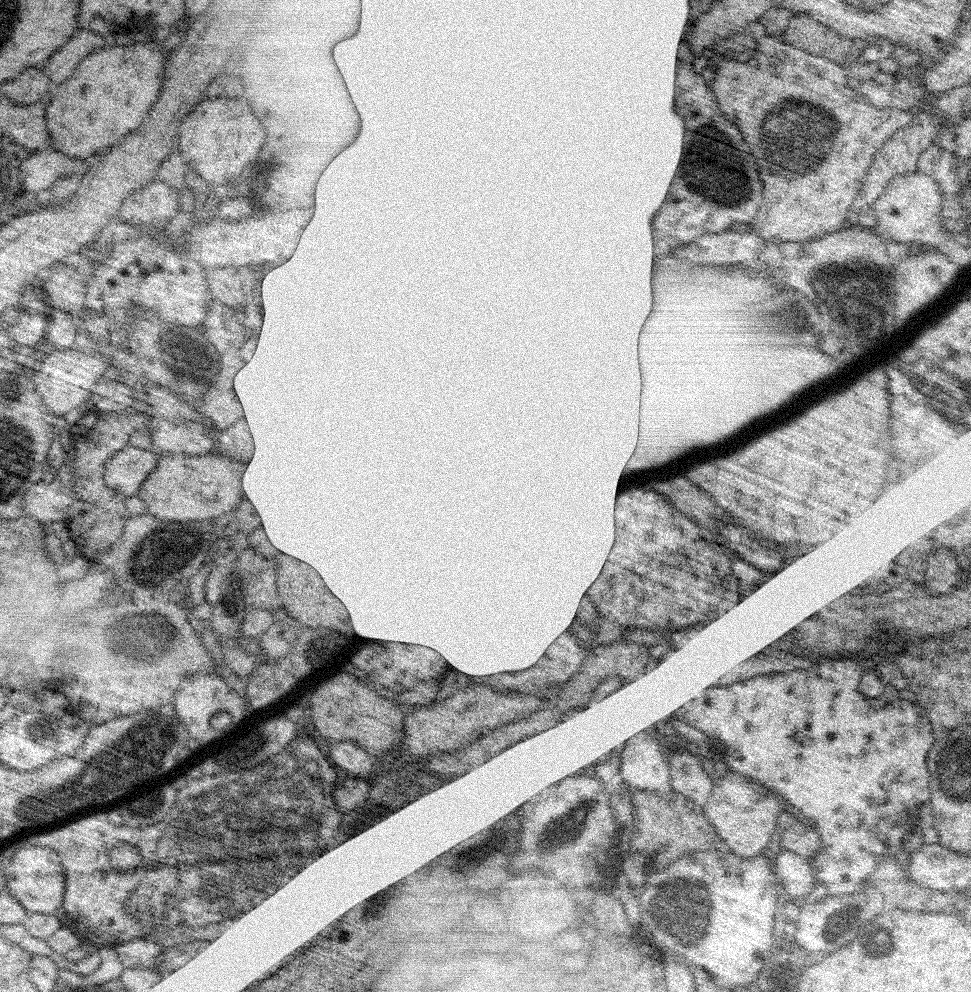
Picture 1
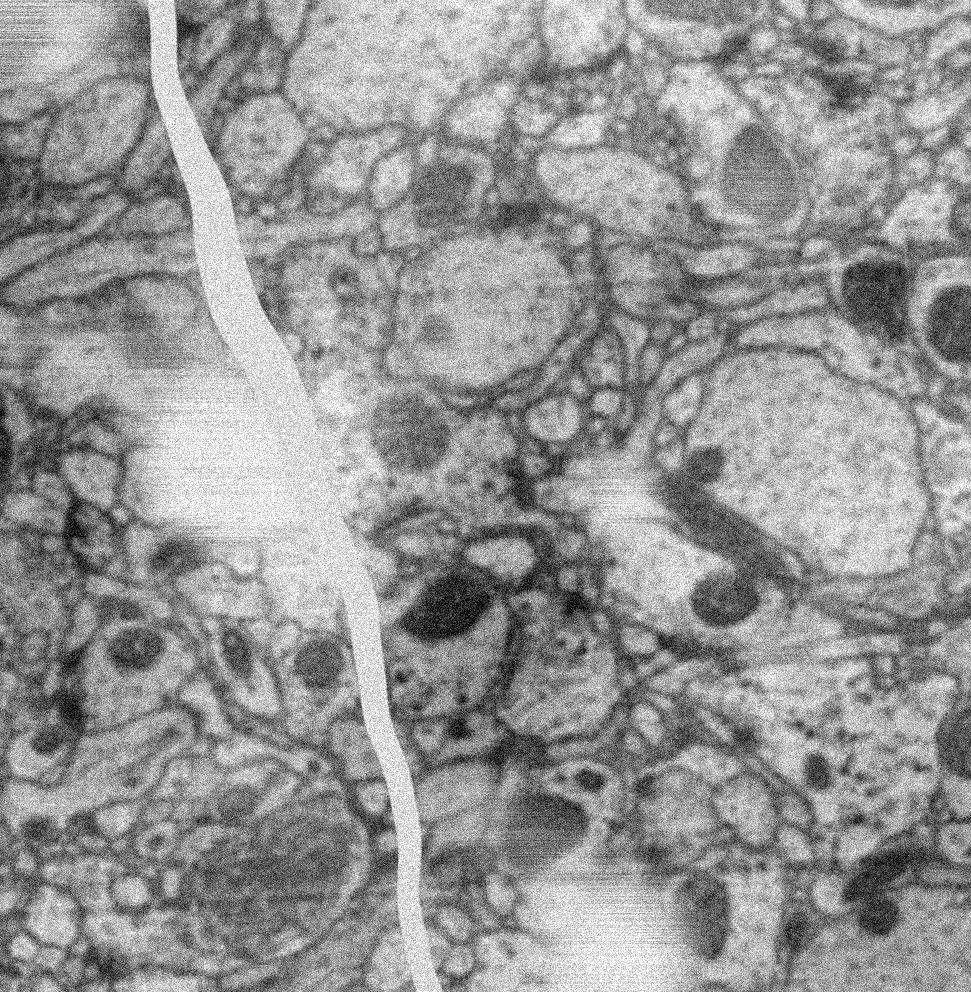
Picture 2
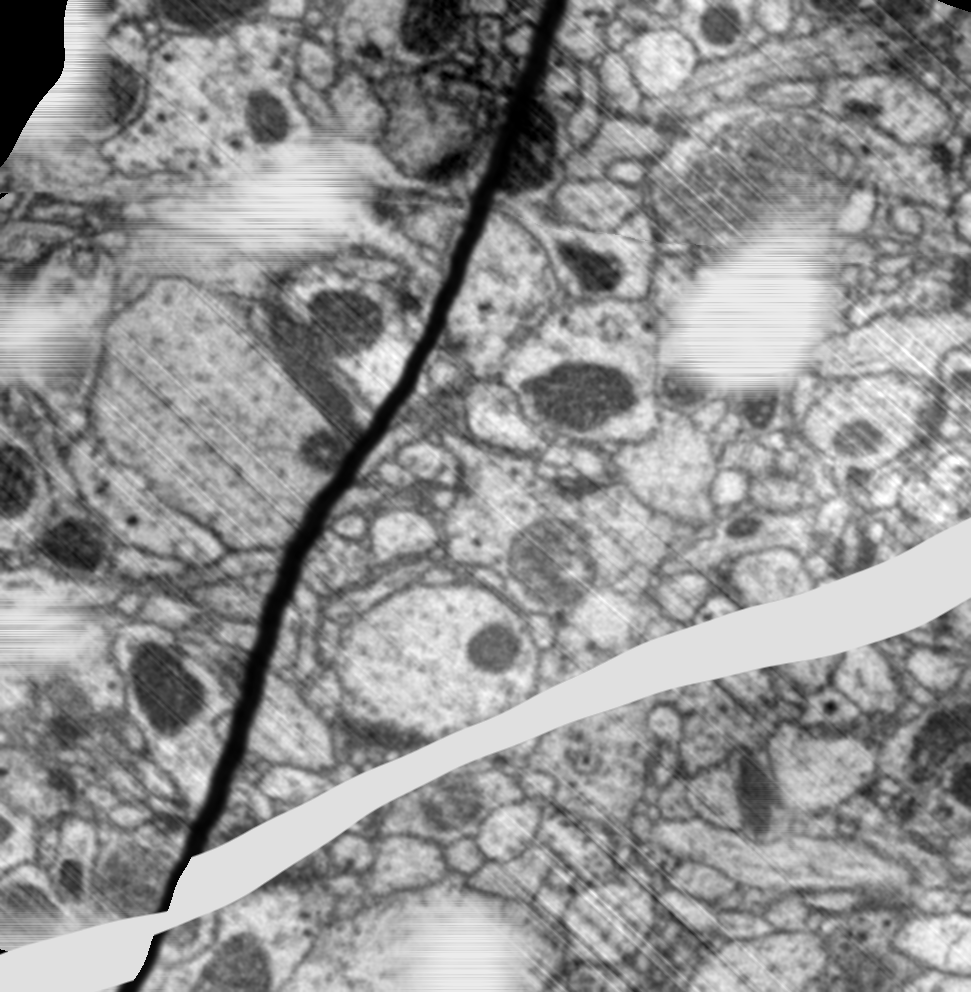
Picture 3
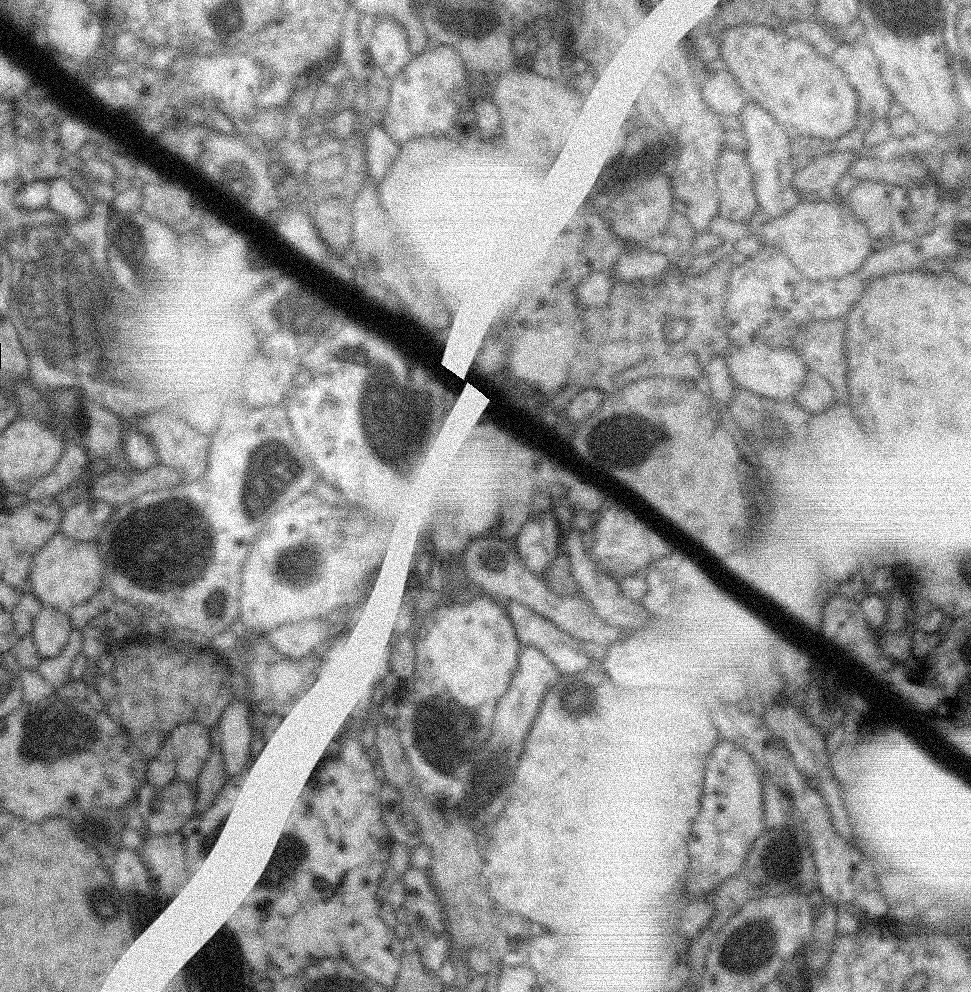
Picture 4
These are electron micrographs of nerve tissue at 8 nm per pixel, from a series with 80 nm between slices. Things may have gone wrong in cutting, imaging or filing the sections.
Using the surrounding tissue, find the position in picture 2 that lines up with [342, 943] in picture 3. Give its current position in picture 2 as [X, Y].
[511, 30]

